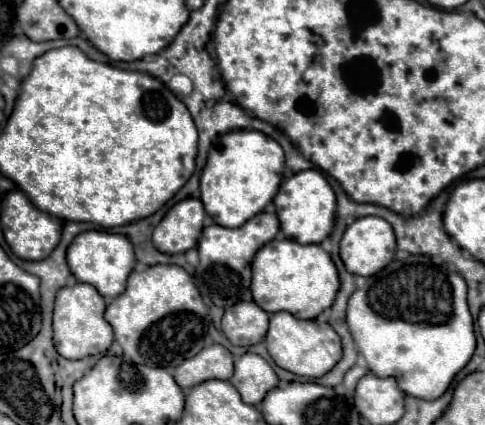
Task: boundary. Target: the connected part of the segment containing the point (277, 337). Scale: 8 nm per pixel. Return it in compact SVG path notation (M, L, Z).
M274 313L270 317L270 329L266 335L266 349L270 357L280 365L282 369L316 379L320 375L326 375L340 359L342 359L342 343L338 333L324 321L324 319L310 319L302 321L296 319L290 313Z

